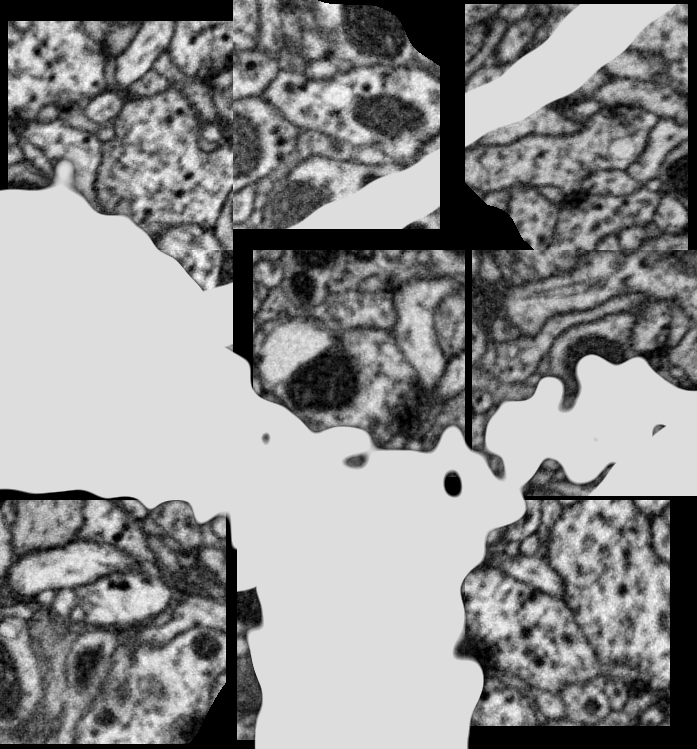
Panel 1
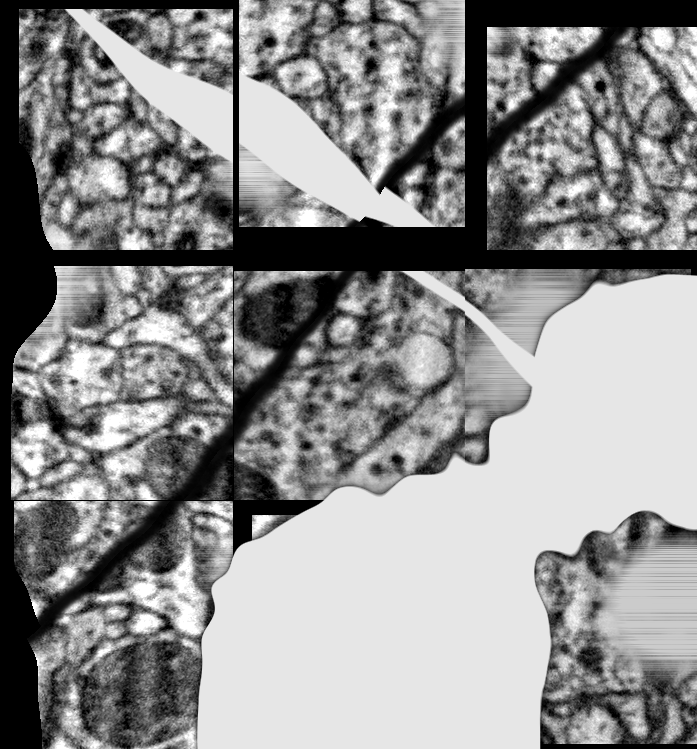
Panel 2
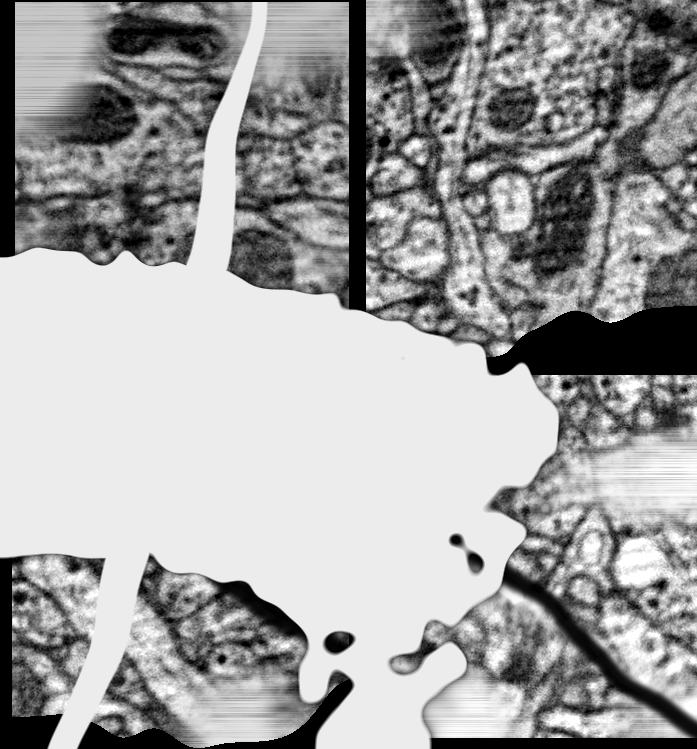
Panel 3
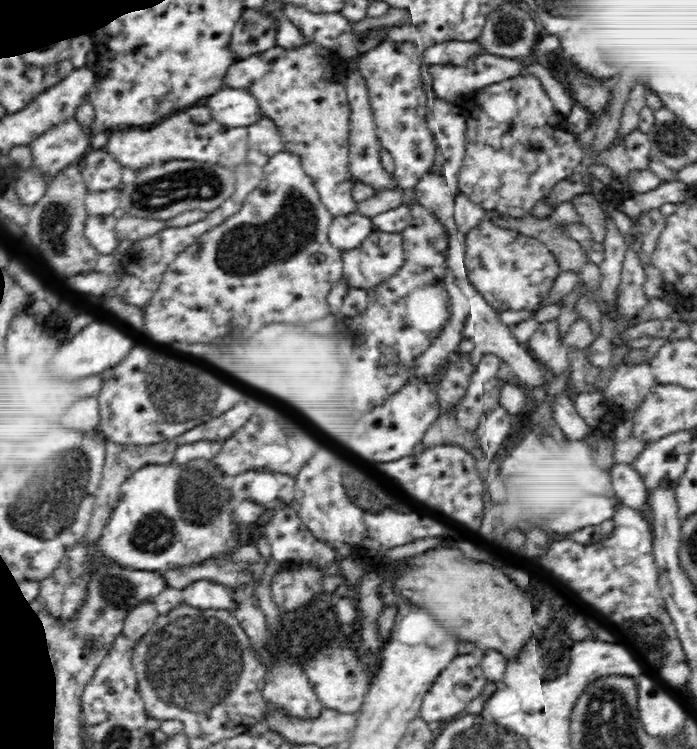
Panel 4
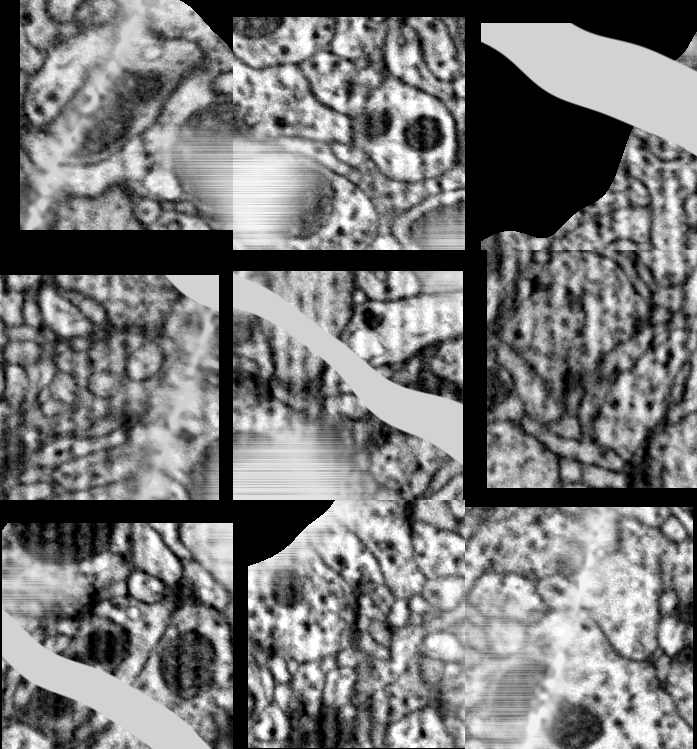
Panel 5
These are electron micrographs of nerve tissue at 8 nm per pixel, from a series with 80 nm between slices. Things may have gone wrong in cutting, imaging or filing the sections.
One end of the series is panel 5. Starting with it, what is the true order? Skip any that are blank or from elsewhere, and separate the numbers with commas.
5, 4, 3, 2, 1

